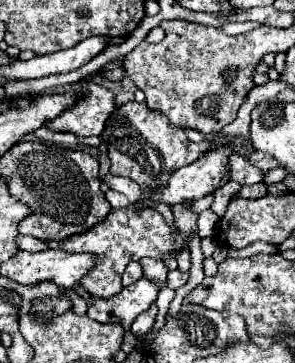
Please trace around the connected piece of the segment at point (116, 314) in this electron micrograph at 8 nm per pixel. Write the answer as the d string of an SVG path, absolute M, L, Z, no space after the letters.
M142 277L138 283L124 287L114 299L94 299L94 303L88 307L88 317L96 319L98 323L118 323L128 331L134 319L144 313L156 301L156 297L158 291L154 291L154 285Z

